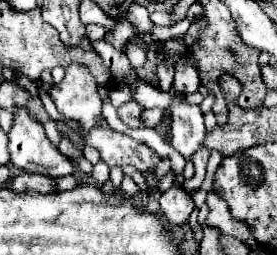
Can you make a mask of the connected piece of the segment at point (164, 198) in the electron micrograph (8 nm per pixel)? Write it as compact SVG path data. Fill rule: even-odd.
M170 187L160 195L160 209L172 225L182 225L188 221L190 213L194 211L194 203L192 197L182 189Z

